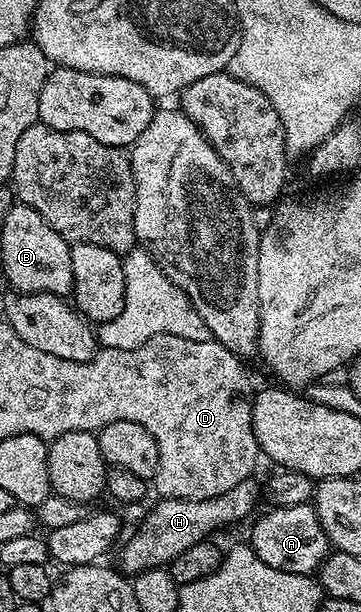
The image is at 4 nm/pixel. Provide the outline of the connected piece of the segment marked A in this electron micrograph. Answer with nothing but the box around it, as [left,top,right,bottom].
[248,502,332,576]

